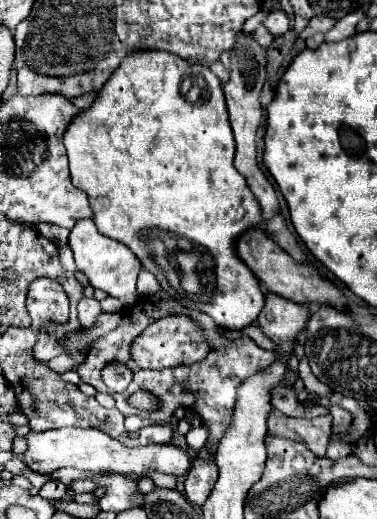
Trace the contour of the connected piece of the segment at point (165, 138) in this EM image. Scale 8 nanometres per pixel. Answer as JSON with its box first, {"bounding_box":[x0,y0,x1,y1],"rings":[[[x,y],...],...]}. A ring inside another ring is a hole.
{"bounding_box":[62,50,264,330],"rings":[[[166,50],[128,54],[128,58],[124,58],[124,62],[116,68],[116,74],[112,74],[112,78],[96,92],[92,106],[80,110],[76,118],[72,118],[62,140],[70,160],[72,184],[88,194],[100,234],[126,244],[138,256],[142,266],[156,276],[160,286],[182,306],[210,314],[222,328],[242,330],[252,324],[252,318],[256,318],[264,306],[264,294],[258,288],[256,276],[234,254],[234,238],[244,230],[258,226],[262,218],[258,202],[252,196],[246,180],[232,166],[234,136],[228,122],[222,84],[208,70],[208,66],[192,66],[192,62],[184,62]],[[188,76],[190,98],[182,92],[182,80]],[[154,230],[174,232],[210,250],[212,266],[208,262],[206,268],[196,270],[200,282],[198,292],[174,290],[168,284],[164,270],[152,262],[152,256],[146,252],[138,232]]]}

